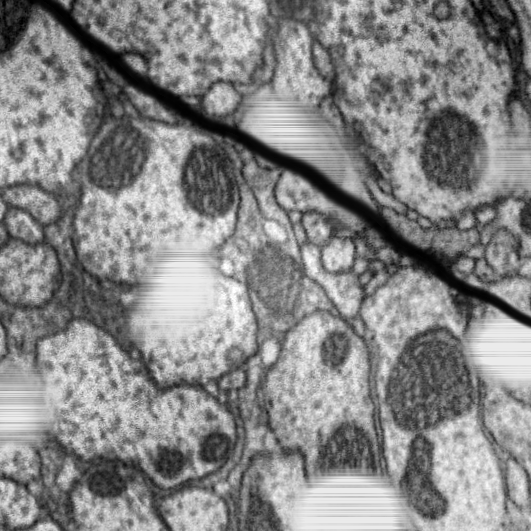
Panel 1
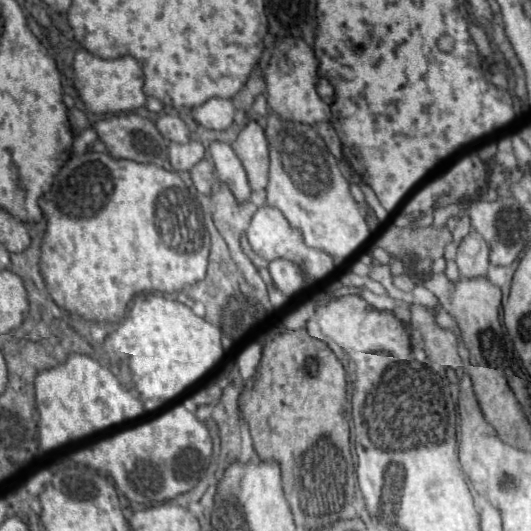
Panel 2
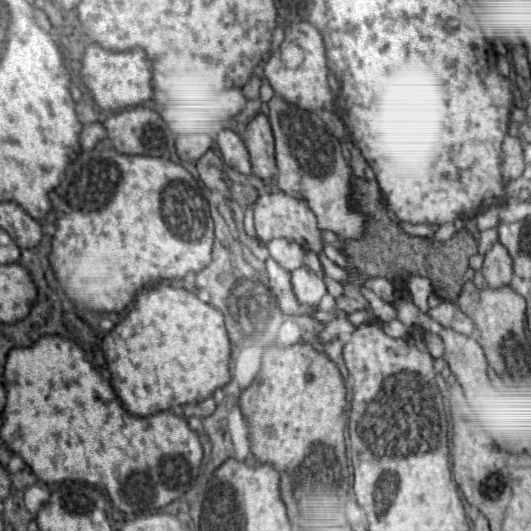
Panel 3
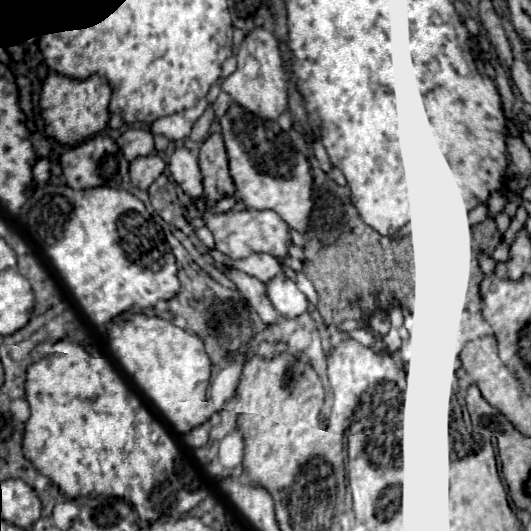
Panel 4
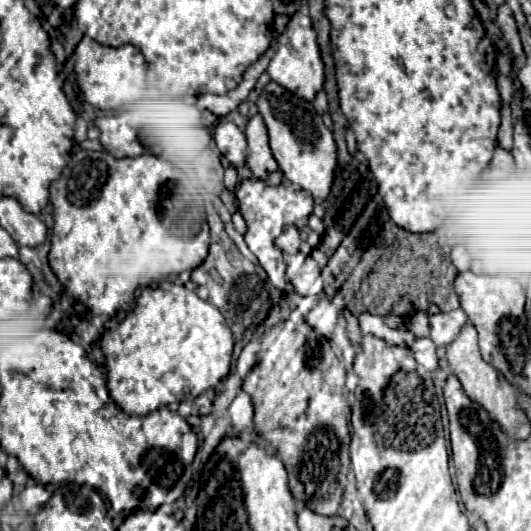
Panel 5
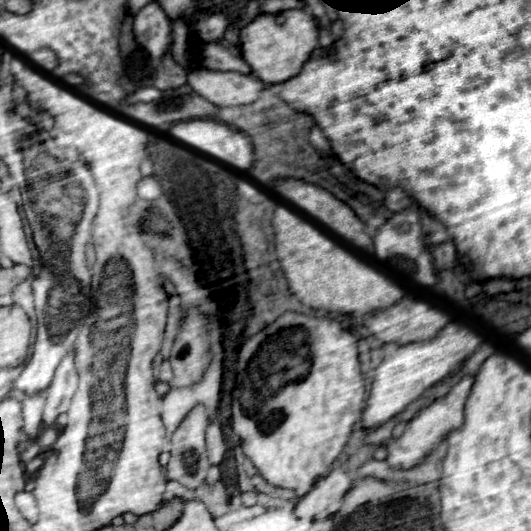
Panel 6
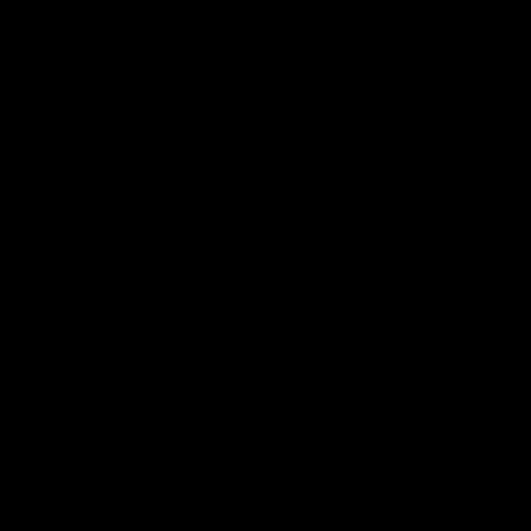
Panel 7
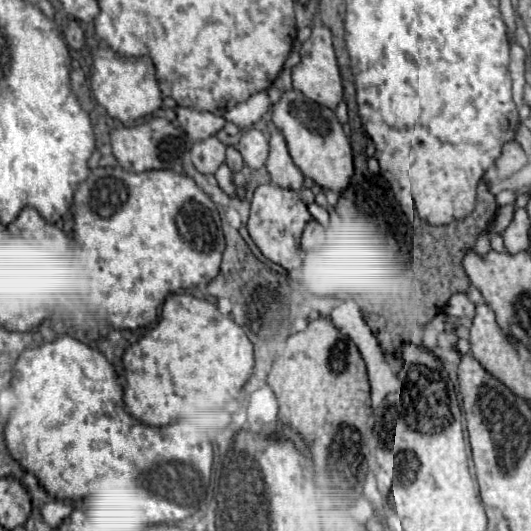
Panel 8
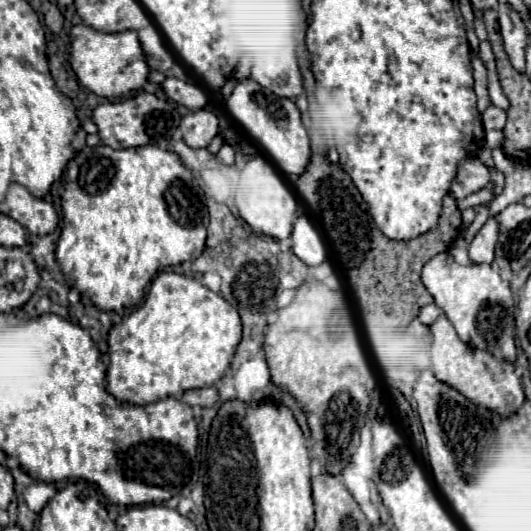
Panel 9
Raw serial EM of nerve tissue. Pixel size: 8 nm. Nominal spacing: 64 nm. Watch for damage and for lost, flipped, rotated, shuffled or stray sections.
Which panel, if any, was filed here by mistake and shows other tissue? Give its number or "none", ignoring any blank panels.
6

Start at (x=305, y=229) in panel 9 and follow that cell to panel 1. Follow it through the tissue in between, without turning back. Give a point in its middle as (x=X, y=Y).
(x=339, y=255)

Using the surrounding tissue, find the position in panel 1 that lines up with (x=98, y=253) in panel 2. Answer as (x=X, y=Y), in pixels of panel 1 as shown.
(x=128, y=220)

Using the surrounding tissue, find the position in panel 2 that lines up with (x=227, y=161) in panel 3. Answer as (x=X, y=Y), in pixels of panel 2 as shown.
(x=219, y=170)

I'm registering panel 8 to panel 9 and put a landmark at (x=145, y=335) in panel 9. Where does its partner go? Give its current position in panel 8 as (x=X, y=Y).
(x=160, y=355)

